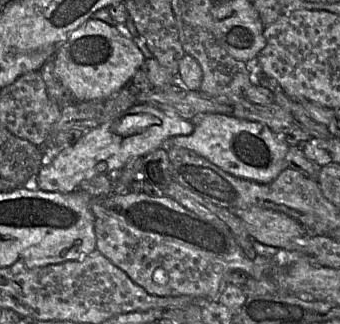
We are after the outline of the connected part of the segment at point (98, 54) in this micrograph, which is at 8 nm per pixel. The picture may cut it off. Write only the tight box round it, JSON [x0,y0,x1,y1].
[53,18,145,102]

